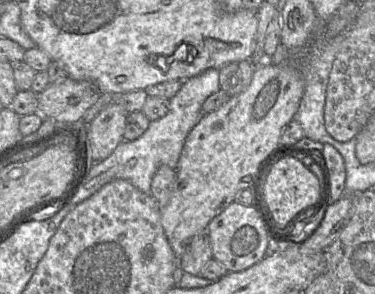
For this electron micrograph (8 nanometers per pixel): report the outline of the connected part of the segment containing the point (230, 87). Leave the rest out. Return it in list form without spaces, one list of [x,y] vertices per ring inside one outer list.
[[[251,59],[232,62],[217,69],[219,84],[229,98],[244,92],[250,85],[254,73],[254,64]]]

